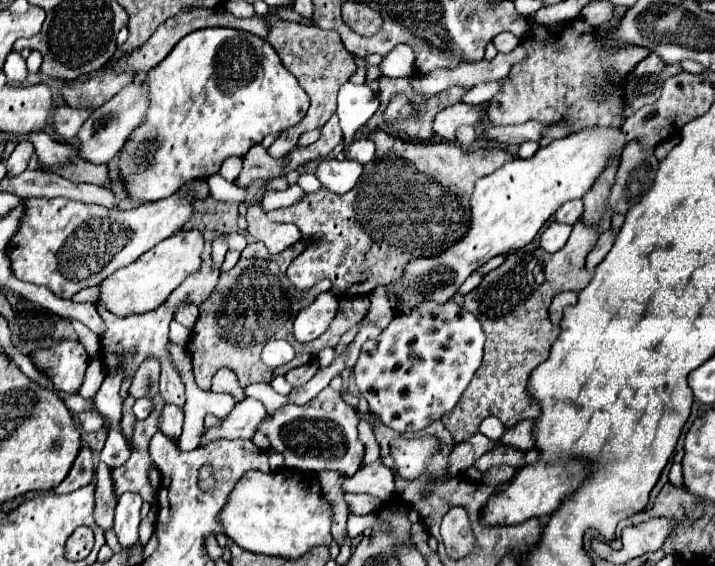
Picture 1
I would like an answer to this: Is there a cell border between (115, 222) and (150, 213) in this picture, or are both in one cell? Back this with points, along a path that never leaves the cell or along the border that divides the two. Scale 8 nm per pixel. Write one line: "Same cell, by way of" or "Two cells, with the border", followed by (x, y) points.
Same cell, by way of (132, 216)

